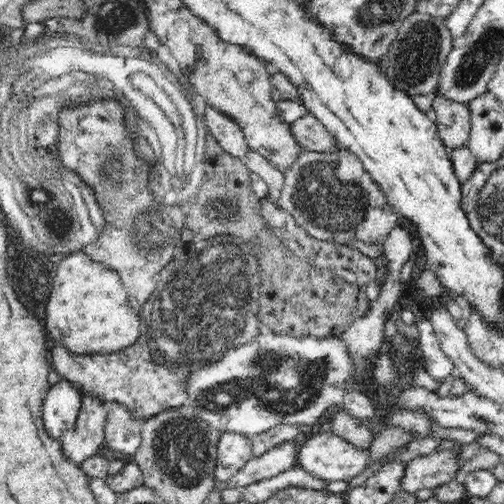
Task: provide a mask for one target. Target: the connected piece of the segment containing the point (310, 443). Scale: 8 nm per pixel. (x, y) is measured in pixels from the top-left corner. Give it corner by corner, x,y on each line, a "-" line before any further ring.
329,430
318,432
297,448
296,466
304,470
304,472
308,472
314,478
322,480
325,484
340,481
347,484
368,467
368,452
355,448
352,444
344,441
340,436
334,435

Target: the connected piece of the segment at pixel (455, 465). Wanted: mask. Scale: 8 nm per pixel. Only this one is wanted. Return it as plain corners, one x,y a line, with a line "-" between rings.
457,444
439,448
428,456
414,458
406,468
404,491
416,493
425,488
435,490
444,484
461,481
464,477
461,470
472,458
468,457
464,446

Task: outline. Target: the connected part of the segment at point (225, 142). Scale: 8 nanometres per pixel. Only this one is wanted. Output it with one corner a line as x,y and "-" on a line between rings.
207,104
204,120
209,130
227,152
233,156
245,158
250,146
242,127
237,123
237,120
234,120
234,117

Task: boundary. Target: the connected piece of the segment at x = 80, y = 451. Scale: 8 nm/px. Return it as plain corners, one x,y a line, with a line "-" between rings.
84,394
83,410
76,426
64,433
59,439
62,455
72,465
83,467
88,458
98,456
98,451
105,445
104,403

